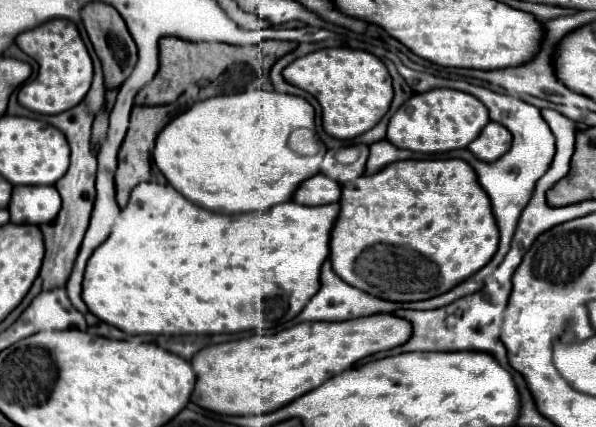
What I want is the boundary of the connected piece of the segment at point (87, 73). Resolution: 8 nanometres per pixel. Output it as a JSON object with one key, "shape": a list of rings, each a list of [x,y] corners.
{"shape":[[[52,19],[36,29],[20,33],[16,45],[38,63],[38,77],[24,83],[18,91],[18,103],[22,107],[44,115],[56,115],[76,107],[86,97],[92,83],[92,59],[72,21]]]}

